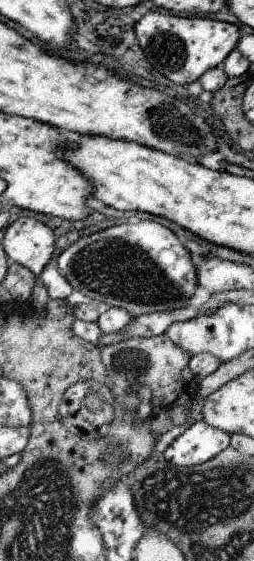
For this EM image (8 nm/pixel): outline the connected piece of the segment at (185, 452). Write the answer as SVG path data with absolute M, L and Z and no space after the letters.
M203 419L176 437L163 452L163 457L176 467L194 467L228 448L230 437L230 433Z

